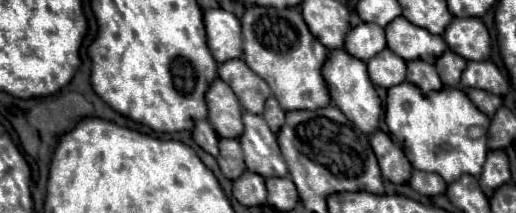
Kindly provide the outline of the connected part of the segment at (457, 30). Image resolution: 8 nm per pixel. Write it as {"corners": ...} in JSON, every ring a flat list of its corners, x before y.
{"corners":[[453,17,451,25,443,33,443,39,453,53,459,53,467,61,489,59,489,31,479,17]]}

